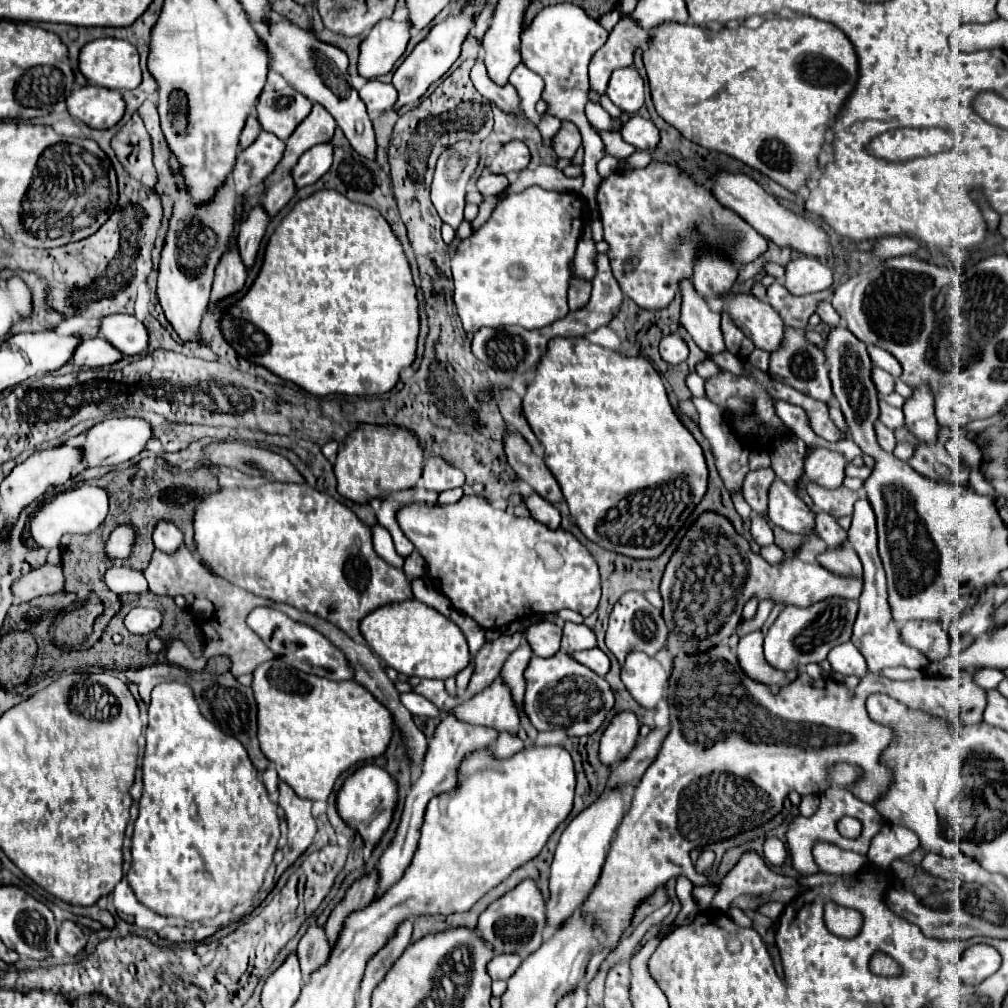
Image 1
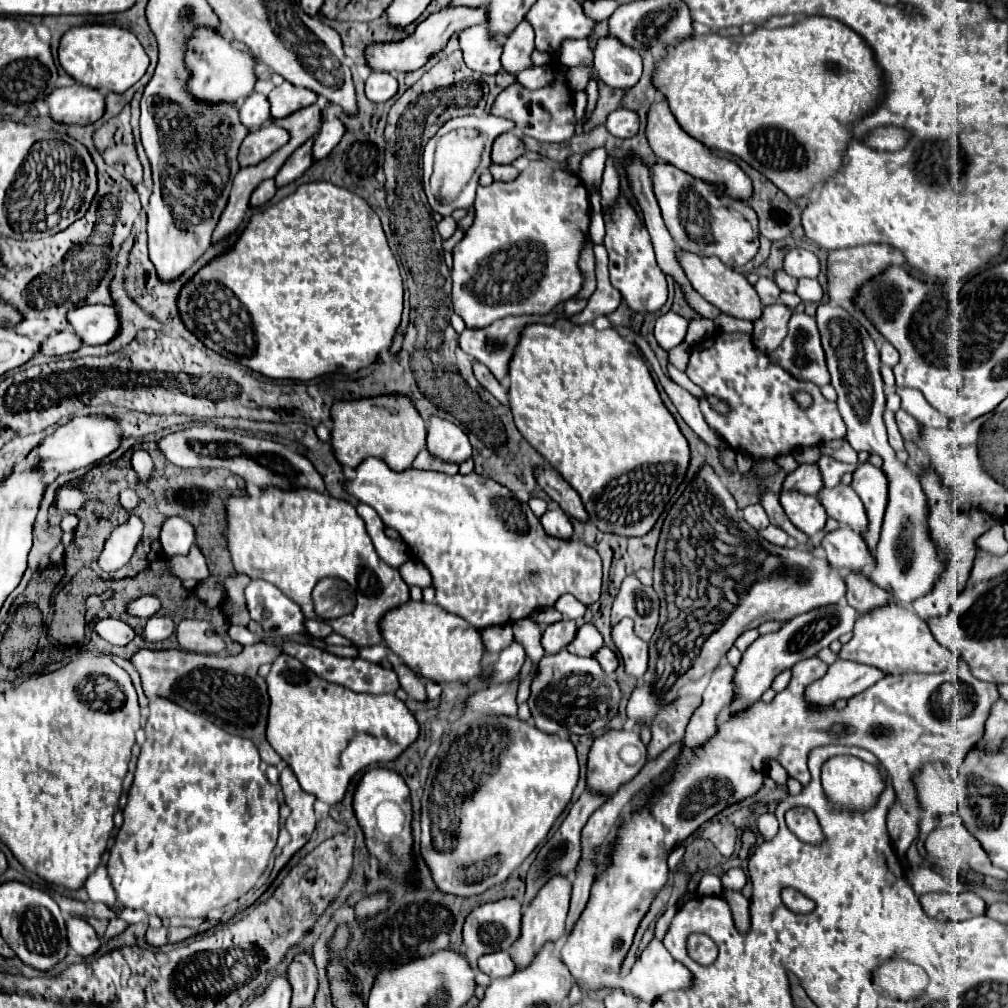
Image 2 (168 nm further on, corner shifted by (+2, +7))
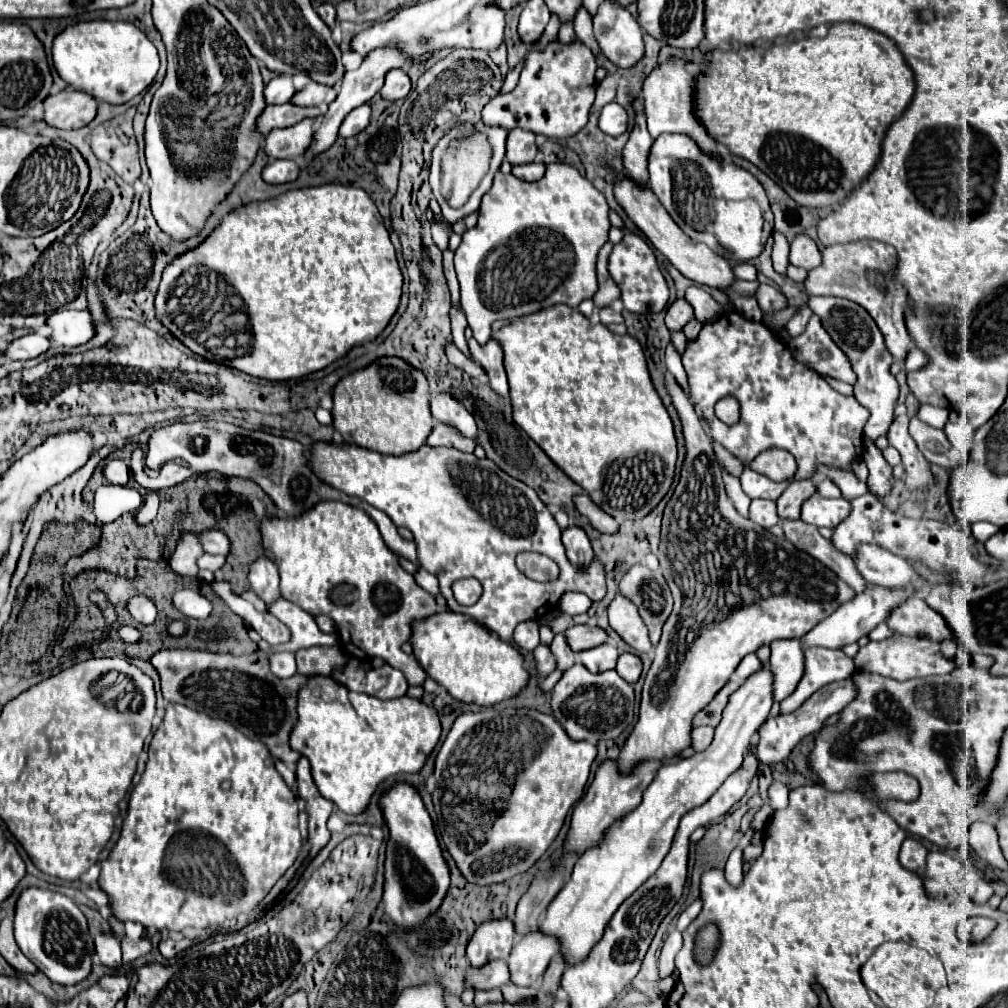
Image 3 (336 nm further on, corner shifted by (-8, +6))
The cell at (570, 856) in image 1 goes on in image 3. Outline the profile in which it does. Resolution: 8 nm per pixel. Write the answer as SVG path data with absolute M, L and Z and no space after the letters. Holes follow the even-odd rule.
M540 929L530 931L518 937L518 943L512 947L508 957L508 967L512 983L516 985L534 985L544 975L550 959L558 953L558 939L542 935ZM520 955L526 961L520 961Z

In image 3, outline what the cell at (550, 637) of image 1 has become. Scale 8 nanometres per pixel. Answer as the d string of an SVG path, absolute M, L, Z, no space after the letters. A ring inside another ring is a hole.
M572 625L564 631L564 637L566 637L566 643L568 647L574 651L574 653L580 653L584 649L592 649L592 647L598 647L602 643L606 643L608 635L606 631L602 631L600 627L596 625Z

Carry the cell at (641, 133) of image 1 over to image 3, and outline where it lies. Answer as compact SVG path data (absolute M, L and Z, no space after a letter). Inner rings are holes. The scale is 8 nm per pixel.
M608 103L600 113L600 129L606 135L622 135L628 129L628 113L618 103Z

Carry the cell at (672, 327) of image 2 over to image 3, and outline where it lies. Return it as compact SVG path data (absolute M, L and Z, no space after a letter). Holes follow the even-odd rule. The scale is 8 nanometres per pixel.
M676 299L668 311L666 311L666 327L674 333L674 331L682 331L684 325L688 321L692 321L694 315L692 315L692 307L684 301L684 299Z

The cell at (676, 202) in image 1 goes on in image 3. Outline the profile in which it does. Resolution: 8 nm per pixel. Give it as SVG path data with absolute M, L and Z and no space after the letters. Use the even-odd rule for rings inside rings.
M626 233L622 237L622 241L614 245L610 263L608 263L608 271L610 271L612 279L616 281L616 285L620 287L622 303L628 311L644 315L644 313L660 313L668 307L668 299L670 299L668 283L660 271L660 265L656 261L652 247L640 235Z

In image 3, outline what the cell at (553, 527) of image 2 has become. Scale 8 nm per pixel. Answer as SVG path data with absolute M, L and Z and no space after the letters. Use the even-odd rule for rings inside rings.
M566 527L562 531L562 543L566 547L566 555L572 561L572 565L588 567L588 563L594 559L590 539L580 527Z

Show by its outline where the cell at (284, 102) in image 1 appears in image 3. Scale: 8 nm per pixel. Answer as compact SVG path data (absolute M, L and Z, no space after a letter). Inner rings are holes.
M308 83L302 89L298 89L291 99L291 103L300 107L326 107L336 99L336 89Z

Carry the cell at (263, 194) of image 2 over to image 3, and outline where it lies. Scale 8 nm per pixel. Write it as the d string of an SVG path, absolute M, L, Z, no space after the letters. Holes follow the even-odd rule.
M278 159L270 165L264 167L262 171L262 179L266 183L272 183L272 185L278 185L278 183L290 183L290 181L296 181L300 173L300 167L298 163L294 161L286 161L286 159Z

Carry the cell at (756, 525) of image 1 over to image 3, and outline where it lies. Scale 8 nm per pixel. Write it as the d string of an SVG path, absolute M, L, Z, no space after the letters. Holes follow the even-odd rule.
M754 499L752 505L750 505L750 519L764 529L778 525L780 517L778 517L778 511L776 511L776 503L766 501L766 499Z

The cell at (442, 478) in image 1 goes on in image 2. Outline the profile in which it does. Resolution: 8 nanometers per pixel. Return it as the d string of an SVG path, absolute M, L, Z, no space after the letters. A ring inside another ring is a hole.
M430 416L426 428L428 428L426 446L434 456L438 456L446 462L456 462L456 464L460 464L462 460L472 456L470 440L468 440L468 436L464 436L464 432L456 424L452 424L440 416Z

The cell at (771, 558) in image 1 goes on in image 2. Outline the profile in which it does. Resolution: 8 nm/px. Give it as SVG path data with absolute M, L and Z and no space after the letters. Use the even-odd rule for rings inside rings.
M768 526L768 528L764 528L764 530L760 530L760 534L764 536L764 538L768 538L772 544L776 544L776 546L784 546L786 542L788 542L788 534L784 534L780 528L776 528L776 526Z

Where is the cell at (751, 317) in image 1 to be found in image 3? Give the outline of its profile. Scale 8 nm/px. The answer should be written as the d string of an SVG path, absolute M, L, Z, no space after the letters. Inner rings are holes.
M622 179L614 185L614 195L618 199L618 203L624 207L624 211L628 213L628 217L636 223L636 227L650 239L650 243L670 259L670 263L688 279L696 281L698 285L704 287L712 287L718 289L722 293L728 293L728 289L732 287L732 283L736 283L736 275L732 265L718 253L710 251L706 245L692 241L680 227L676 227L676 223L672 221L672 217L666 213L666 209L660 205L660 201L656 199L656 195L650 189L640 189L638 185L634 185L628 179Z

